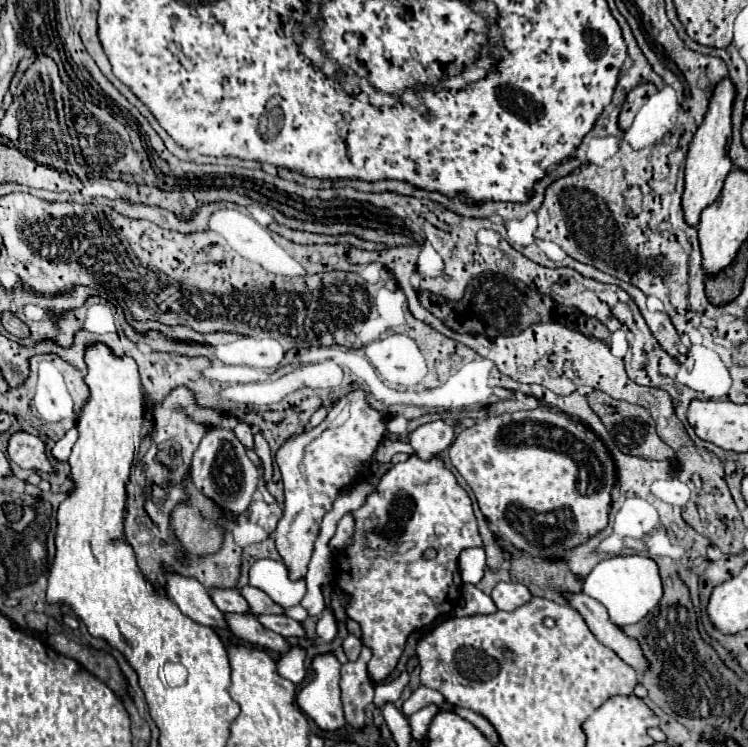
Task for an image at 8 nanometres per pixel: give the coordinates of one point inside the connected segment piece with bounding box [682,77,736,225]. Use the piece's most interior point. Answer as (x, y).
(707, 164)

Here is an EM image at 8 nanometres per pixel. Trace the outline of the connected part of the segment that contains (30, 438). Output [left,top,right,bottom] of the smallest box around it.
[8,431,56,483]

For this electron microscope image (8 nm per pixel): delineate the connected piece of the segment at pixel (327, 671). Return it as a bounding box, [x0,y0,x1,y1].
[298,651,346,731]

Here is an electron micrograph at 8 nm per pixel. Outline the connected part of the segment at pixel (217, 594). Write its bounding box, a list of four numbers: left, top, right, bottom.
[212,589,250,615]

